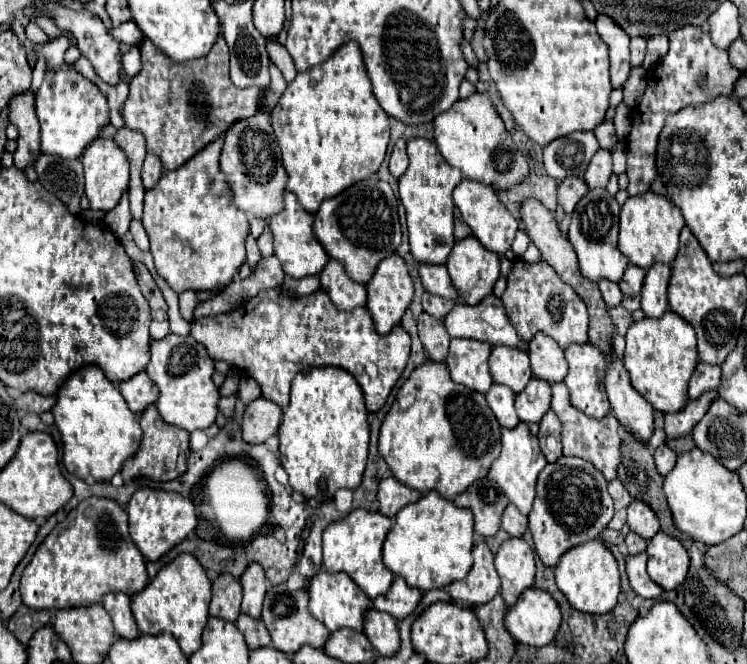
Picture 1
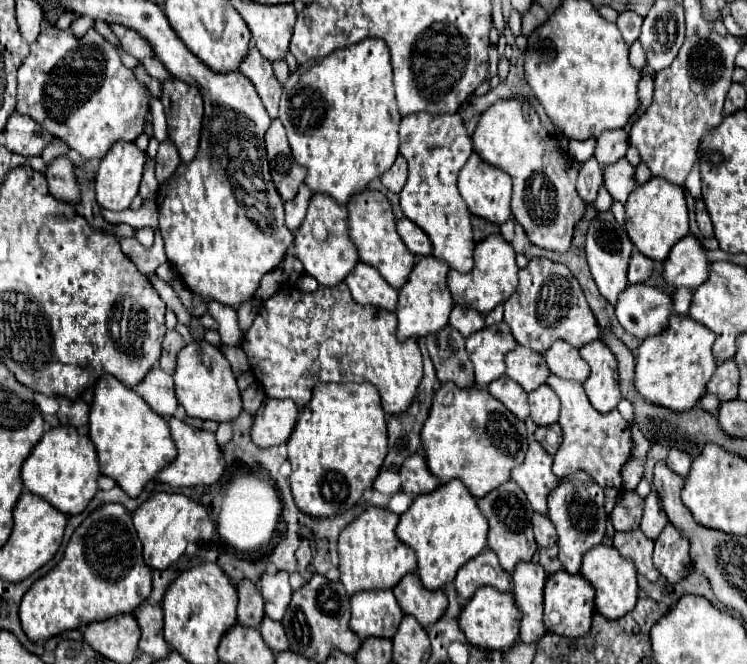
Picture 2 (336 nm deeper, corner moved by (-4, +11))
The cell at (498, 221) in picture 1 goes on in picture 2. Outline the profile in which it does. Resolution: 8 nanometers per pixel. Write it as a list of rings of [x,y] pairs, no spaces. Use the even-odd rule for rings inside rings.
[[[472,153],[470,159],[466,161],[466,165],[460,169],[458,191],[460,191],[462,199],[466,201],[472,215],[482,217],[482,219],[492,221],[492,223],[498,223],[498,225],[502,225],[504,221],[510,219],[510,191],[512,191],[510,175],[492,167],[486,161],[482,161],[478,157],[478,153]]]

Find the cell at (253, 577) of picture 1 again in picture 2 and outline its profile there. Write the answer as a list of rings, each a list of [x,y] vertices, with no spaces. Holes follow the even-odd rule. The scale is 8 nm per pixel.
[[[286,571],[264,573],[260,579],[260,591],[266,601],[266,615],[274,621],[282,621],[292,599],[290,575]]]

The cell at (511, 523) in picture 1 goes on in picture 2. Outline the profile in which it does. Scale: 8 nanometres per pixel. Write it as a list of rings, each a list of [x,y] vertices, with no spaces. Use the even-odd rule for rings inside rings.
[[[534,513],[534,517],[532,517],[532,529],[534,529],[536,543],[540,547],[554,547],[556,545],[558,535],[556,535],[556,529],[554,529],[552,521],[546,515]]]

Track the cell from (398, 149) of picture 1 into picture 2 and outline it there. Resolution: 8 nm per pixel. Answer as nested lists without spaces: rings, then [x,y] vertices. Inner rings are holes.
[[[398,157],[398,159],[394,161],[394,165],[380,177],[380,181],[382,181],[382,185],[384,185],[388,191],[400,193],[402,187],[404,187],[404,183],[406,183],[406,177],[408,177],[408,165],[406,165],[404,157]]]

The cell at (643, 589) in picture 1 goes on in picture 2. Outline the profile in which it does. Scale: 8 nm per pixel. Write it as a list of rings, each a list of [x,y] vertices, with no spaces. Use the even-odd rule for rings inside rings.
[[[640,529],[616,533],[614,535],[614,547],[622,555],[626,555],[626,557],[630,557],[634,561],[634,565],[636,565],[636,569],[638,569],[640,575],[644,575],[648,581],[658,581],[660,573],[652,565],[654,543]]]

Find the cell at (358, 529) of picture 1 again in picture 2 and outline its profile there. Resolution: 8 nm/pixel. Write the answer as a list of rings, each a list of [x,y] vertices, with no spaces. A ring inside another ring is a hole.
[[[368,507],[340,533],[340,581],[344,583],[348,595],[370,589],[392,589],[404,575],[416,571],[416,553],[412,547],[398,541],[394,533],[396,525],[398,515],[392,511],[382,507]]]

